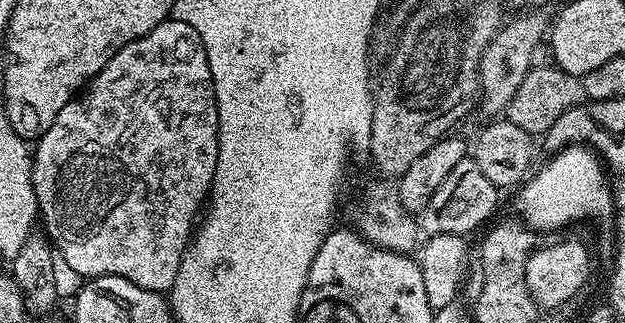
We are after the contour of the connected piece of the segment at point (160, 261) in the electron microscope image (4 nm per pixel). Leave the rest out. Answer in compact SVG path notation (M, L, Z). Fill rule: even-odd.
M174 19L163 21L157 27L153 27L149 35L141 35L133 43L121 47L121 51L117 51L117 55L113 55L113 59L105 63L103 70L96 77L91 78L86 88L72 97L69 103L65 103L65 107L61 107L57 119L53 119L53 127L49 127L49 131L42 133L34 142L31 182L39 204L41 225L47 228L45 233L50 244L57 250L61 261L61 256L63 256L63 261L71 268L68 270L72 274L84 279L117 275L121 279L129 279L129 283L137 283L137 287L142 289L166 294L173 287L173 279L177 279L183 252L188 247L193 226L200 216L199 208L202 205L204 208L208 200L211 183L215 180L218 150L219 116L217 115L215 92L211 86L207 52L201 43L201 35L197 35L197 31L184 21Z

